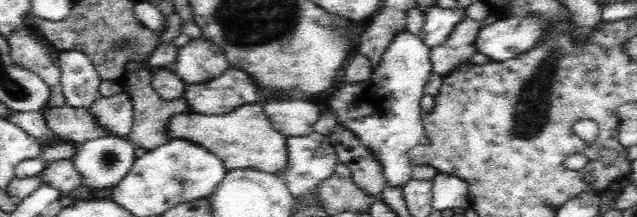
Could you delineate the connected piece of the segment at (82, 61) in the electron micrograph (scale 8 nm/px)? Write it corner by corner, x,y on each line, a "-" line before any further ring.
77,51
60,52
61,82
66,105
89,109
95,100
103,97
99,92
102,78
91,59

